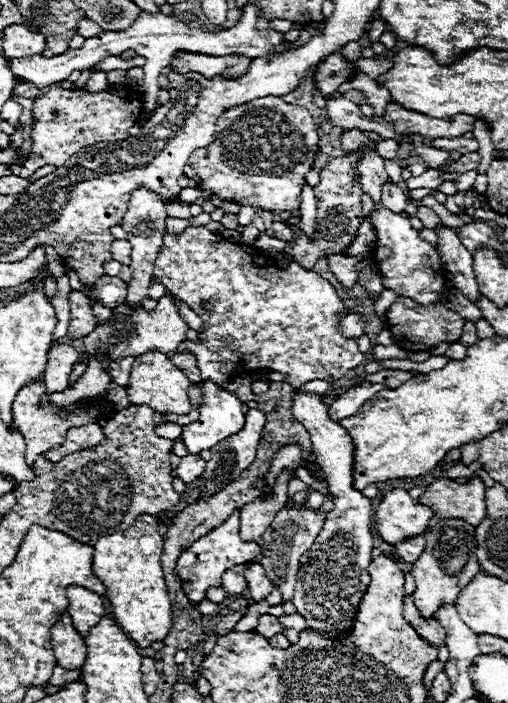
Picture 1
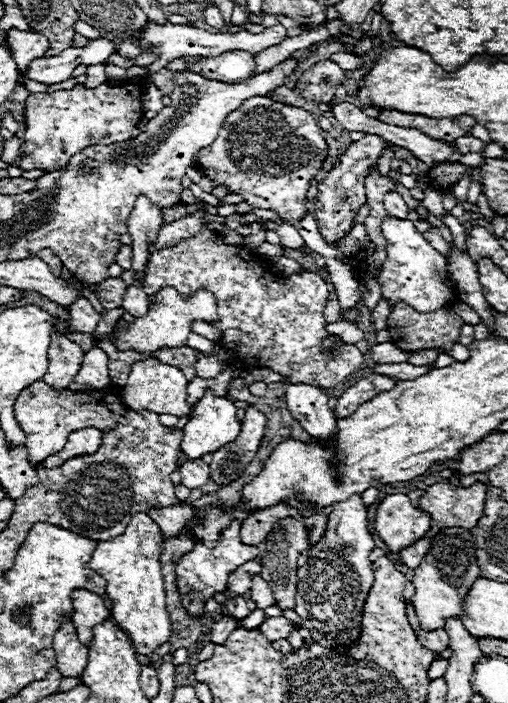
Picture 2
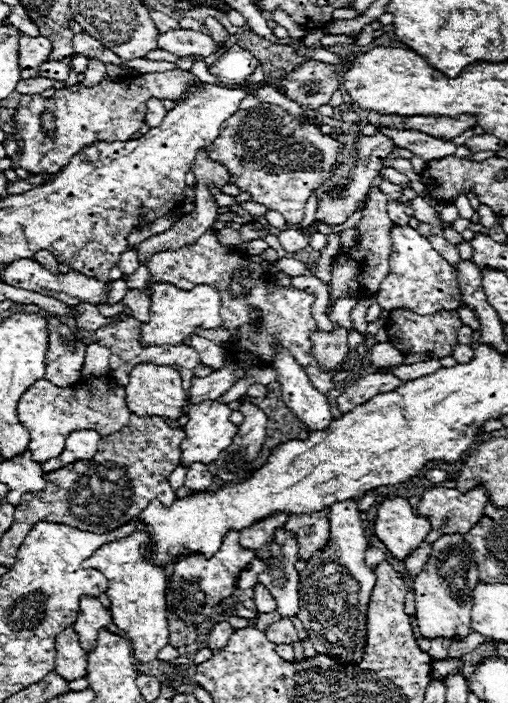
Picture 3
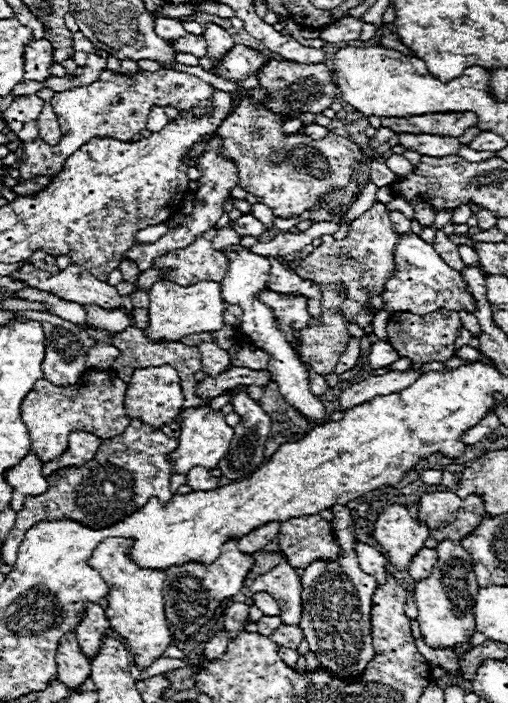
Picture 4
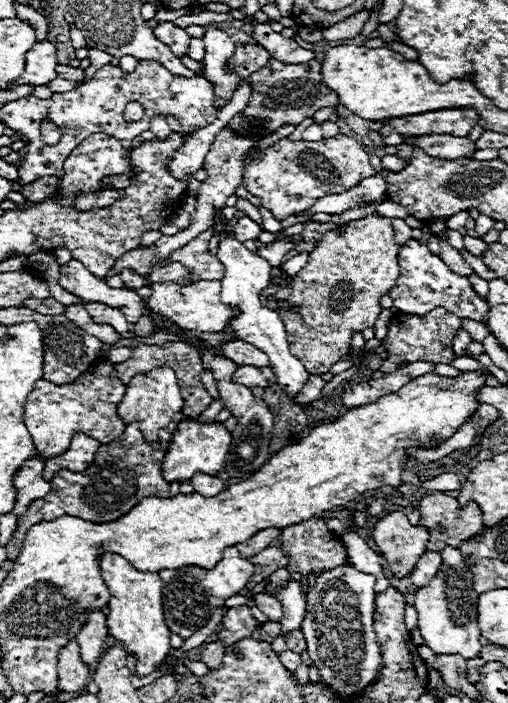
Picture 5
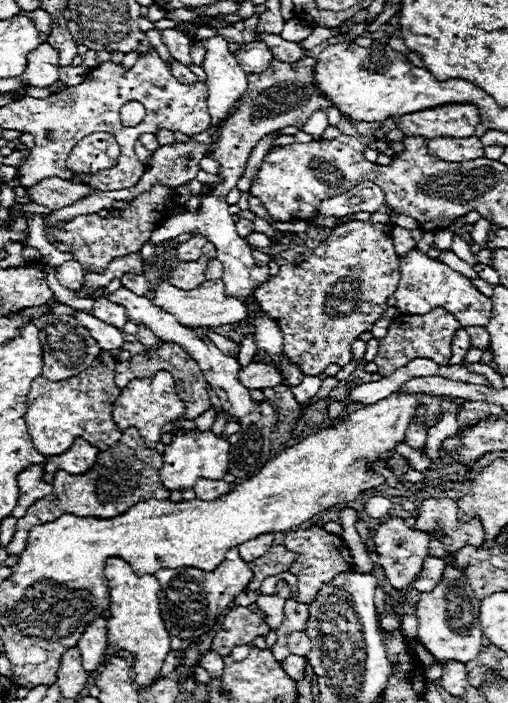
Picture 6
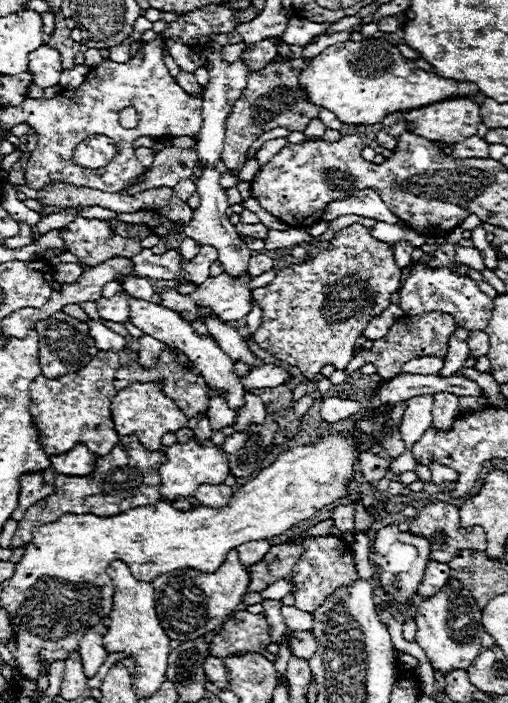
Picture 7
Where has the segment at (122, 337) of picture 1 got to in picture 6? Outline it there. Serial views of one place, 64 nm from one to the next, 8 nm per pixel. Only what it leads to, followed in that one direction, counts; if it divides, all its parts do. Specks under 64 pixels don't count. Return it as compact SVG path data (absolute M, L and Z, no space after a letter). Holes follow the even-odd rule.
M222 278L206 280L204 284L200 284L194 290L180 290L168 282L162 282L156 288L152 302L156 306L164 308L166 312L174 314L180 324L186 324L192 328L216 328L216 326L224 326L224 324L234 324L234 322L240 322L248 314L248 306L240 298L226 296Z

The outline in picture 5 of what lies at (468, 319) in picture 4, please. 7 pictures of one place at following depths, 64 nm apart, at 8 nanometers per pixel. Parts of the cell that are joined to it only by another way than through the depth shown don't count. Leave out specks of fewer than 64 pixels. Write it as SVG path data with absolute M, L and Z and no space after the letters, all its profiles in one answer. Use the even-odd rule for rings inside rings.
M464 320L462 328L472 336L474 342L482 342L488 336L488 328L484 324L478 324L478 322L472 322L472 320Z

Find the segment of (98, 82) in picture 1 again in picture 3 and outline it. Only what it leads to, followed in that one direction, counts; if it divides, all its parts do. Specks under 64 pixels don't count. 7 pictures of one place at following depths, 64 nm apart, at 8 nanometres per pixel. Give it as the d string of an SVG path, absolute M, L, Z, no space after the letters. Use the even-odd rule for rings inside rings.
M98 59L88 60L86 70L84 70L84 86L94 86L94 82L98 82L102 76L106 74L106 64Z

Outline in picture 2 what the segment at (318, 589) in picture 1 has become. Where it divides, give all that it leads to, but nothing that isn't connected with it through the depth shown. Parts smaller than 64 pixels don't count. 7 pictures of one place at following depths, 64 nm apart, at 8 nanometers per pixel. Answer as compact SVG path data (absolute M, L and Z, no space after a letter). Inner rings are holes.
M286 382L286 404L312 438L328 440L336 432L336 416L328 406L328 396L316 386ZM350 496L348 500L332 506L334 510L328 514L326 536L306 552L308 562L298 568L298 592L296 592L298 596L296 614L300 616L304 628L310 630L310 636L324 648L350 646L360 638L364 602L374 584L374 570L372 562L368 560L370 550L374 550L374 540L368 532L368 508L362 504L360 496Z

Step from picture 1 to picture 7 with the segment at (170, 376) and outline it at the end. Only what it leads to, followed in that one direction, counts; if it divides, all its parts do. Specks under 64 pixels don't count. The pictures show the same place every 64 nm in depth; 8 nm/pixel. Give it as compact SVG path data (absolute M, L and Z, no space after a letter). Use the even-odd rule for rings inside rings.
M130 384L112 398L112 420L114 430L118 436L130 436L136 434L140 444L148 450L160 450L162 448L162 436L168 432L178 432L180 428L188 426L188 418L180 408L174 406L170 398L162 394L162 390L156 384Z

